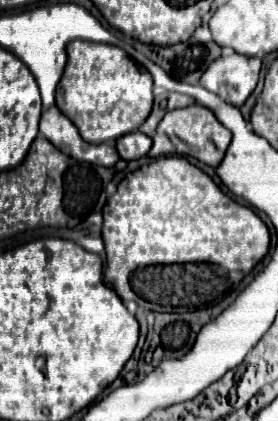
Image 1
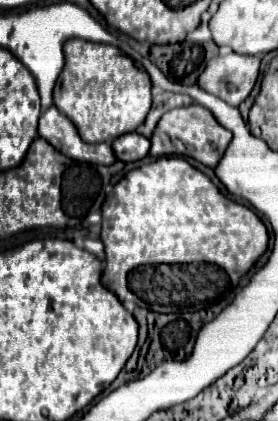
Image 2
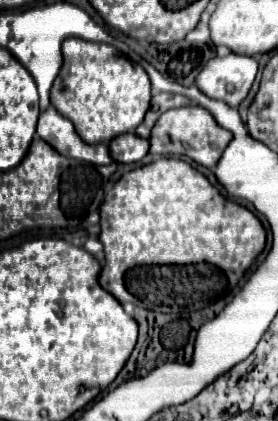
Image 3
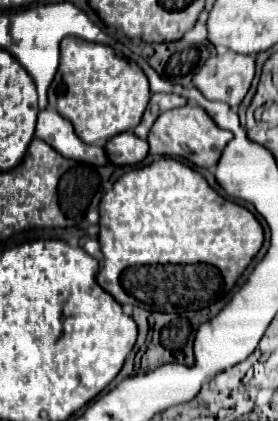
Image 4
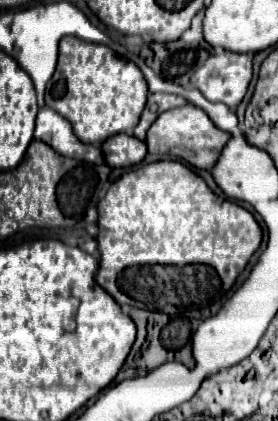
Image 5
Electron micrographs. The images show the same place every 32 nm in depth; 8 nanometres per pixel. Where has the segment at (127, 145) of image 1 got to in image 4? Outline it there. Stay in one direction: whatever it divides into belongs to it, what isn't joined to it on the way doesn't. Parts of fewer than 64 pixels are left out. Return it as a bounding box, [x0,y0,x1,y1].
[106,134,148,164]

